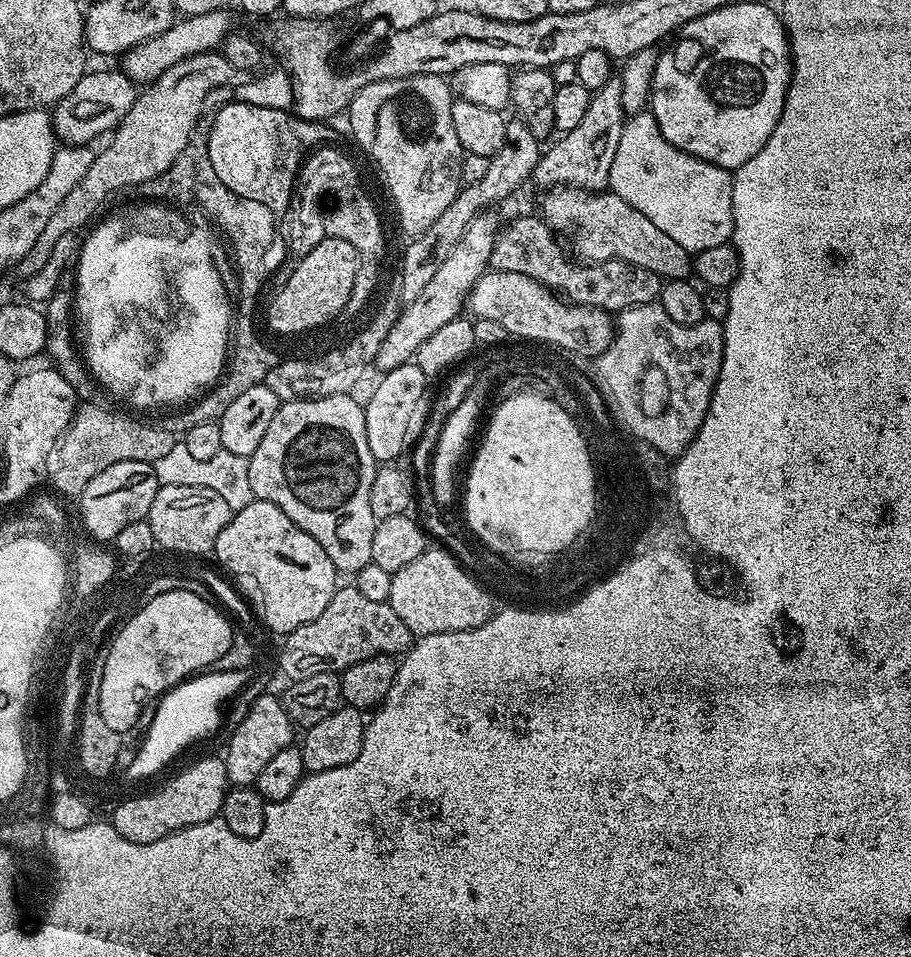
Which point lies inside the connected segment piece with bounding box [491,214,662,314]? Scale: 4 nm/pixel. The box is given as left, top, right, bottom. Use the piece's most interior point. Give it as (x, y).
(527, 245)

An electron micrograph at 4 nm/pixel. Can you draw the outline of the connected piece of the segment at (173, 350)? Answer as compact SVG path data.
M138 202L133 208L124 208L121 212L114 213L109 220L98 224L91 229L93 232L89 234L88 241L79 249L78 263L75 265L76 280L74 279L74 308L78 313L79 323L80 320L84 323L82 355L88 371L92 373L92 379L108 393L109 397L116 399L117 396L118 399L125 400L136 408L162 408L174 404L184 406L195 401L196 389L216 375L216 369L220 366L221 352L224 350L225 302L211 260L208 259L208 240L205 234L189 227L172 212L167 212L163 208L151 208L144 202Z

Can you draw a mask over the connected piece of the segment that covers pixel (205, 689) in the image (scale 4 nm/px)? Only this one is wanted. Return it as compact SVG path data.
M208 676L208 680L197 680L196 684L188 684L188 688L180 688L176 696L168 696L168 704L164 704L160 716L156 716L156 725L150 726L145 734L139 757L134 758L126 770L132 776L152 776L162 771L187 744L202 739L208 728L219 726L219 704L244 687L244 676Z

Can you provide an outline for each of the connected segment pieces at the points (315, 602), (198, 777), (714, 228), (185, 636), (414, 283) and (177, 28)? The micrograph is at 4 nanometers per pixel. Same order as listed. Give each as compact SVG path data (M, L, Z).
M254 499L245 508L233 511L226 526L222 526L222 534L218 534L215 556L250 605L255 619L261 620L270 631L279 634L293 632L298 630L298 626L306 626L306 622L314 622L314 618L326 610L326 605L330 603L330 598L334 598L338 587L338 573L334 562L330 562L330 557L326 555L326 550L322 550L322 546L318 546L316 539L306 534L306 530L294 526L294 522L290 522L290 518L286 518L286 514L282 514L274 502Z
M219 755L204 756L184 768L173 780L168 780L157 792L145 796L132 796L124 800L110 816L110 822L122 838L130 842L154 842L174 834L186 826L201 824L219 817L224 796L229 790L228 775L223 759Z
M651 111L631 113L624 121L622 139L610 165L608 188L634 210L646 214L658 230L670 234L678 246L690 254L722 246L732 238L732 178L733 173L722 166L714 166L697 156L670 146L658 130L658 122Z
M177 586L170 589L168 595L159 596L125 629L119 642L110 648L108 673L103 676L98 693L98 709L101 710L103 721L111 729L128 730L138 719L148 696L156 696L160 688L168 688L168 684L172 684L172 680L180 680L184 672L192 672L192 668L200 668L200 664L208 664L208 660L217 661L232 642L234 628L228 622L230 623L229 617L223 611L212 612L209 604L198 603L196 596L187 596Z
M518 118L508 120L506 126L506 138L502 138L502 146L498 154L491 156L491 160L480 182L477 184L464 184L460 189L460 195L438 214L438 219L422 234L411 237L404 248L404 257L400 260L400 289L398 295L401 301L409 302L418 298L422 290L430 283L430 278L434 278L438 266L446 262L446 257L454 246L458 246L462 234L466 234L466 226L470 226L472 219L479 212L491 209L492 204L499 200L504 200L507 196L512 196L528 179L533 179L536 167L542 155L542 141L534 138L527 128Z
M221 10L210 14L198 14L187 18L180 18L175 21L162 34L142 41L119 57L119 67L130 77L133 85L147 86L155 80L170 66L176 62L186 59L188 56L198 55L200 52L210 52L219 49L223 45L224 37L233 31L231 11Z

